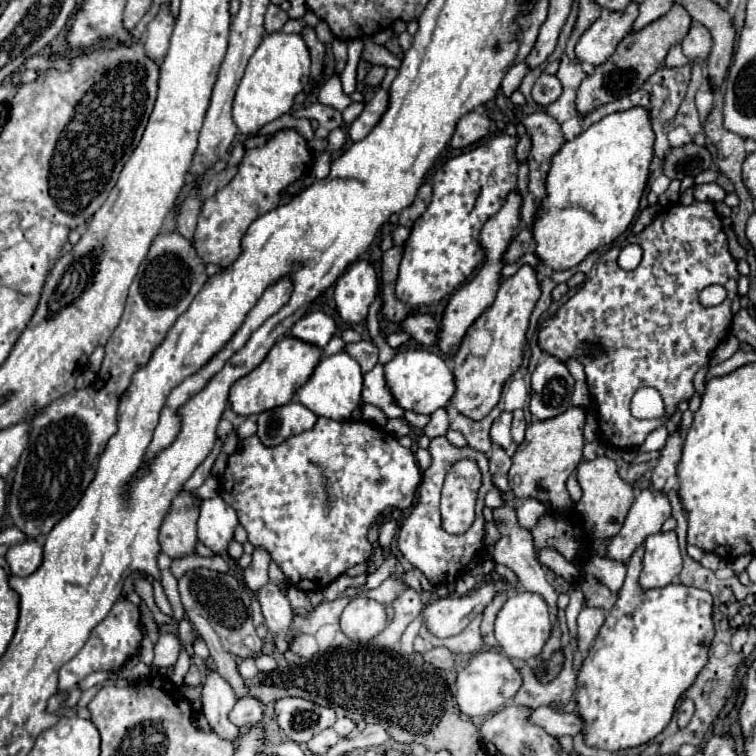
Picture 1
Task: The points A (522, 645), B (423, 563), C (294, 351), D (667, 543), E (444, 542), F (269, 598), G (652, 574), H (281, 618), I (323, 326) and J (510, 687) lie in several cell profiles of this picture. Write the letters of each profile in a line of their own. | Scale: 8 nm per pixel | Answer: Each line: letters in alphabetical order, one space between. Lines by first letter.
A
B E
C
D G
F H
I
J

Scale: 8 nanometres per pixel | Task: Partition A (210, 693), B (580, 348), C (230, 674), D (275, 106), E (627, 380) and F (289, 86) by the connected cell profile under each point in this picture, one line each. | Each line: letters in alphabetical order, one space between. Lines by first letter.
A
B E
C
D F

